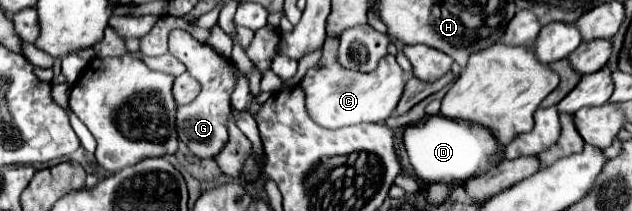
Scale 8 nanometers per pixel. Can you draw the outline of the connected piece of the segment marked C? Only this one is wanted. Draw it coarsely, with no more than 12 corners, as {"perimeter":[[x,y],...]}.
{"perimeter":[[324,44],[300,86],[322,128],[384,122],[404,92],[404,72],[384,56],[370,74],[336,62]]}

